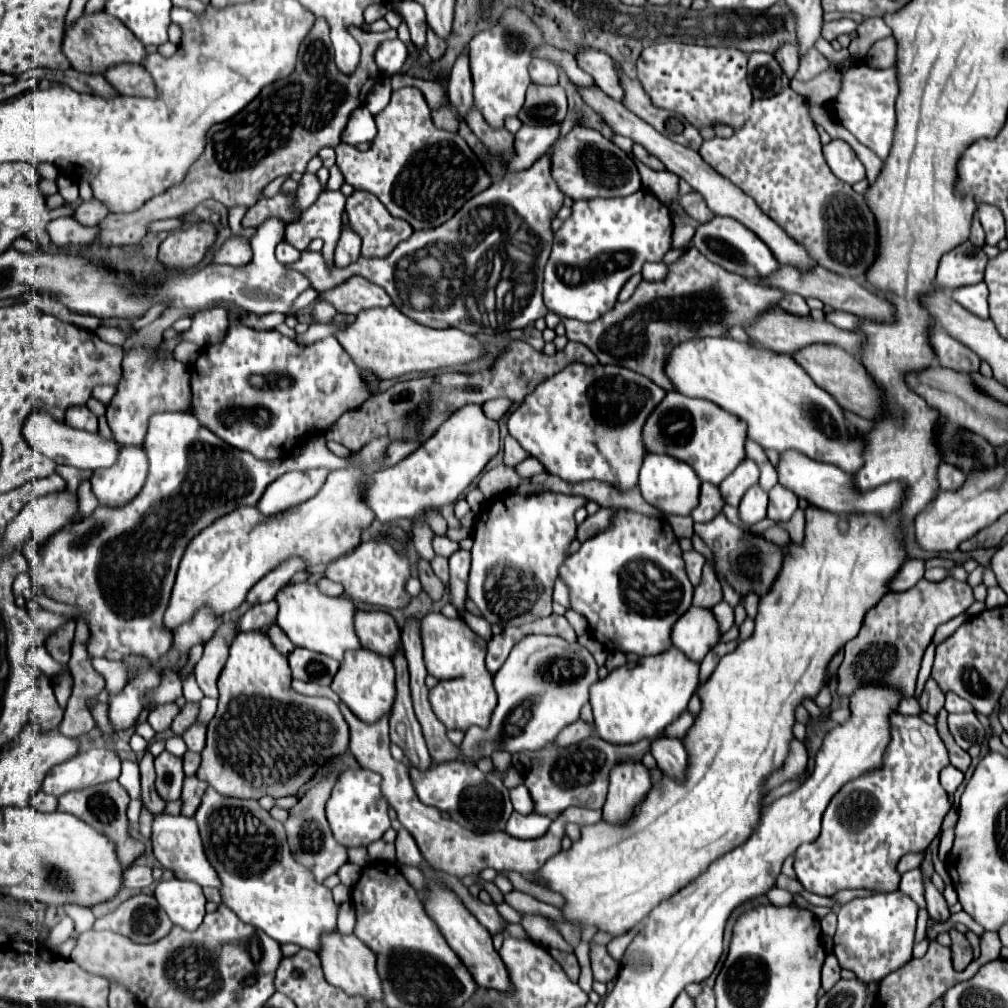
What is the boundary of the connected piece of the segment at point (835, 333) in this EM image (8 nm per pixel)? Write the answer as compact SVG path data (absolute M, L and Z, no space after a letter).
M777 310L777 314L767 314L767 318L763 318L763 322L759 322L759 326L751 326L751 330L747 330L747 334L759 342L763 348L773 350L777 354L795 354L801 348L807 348L811 344L833 344L843 348L849 354L859 354L863 344L865 344L865 336L859 332L849 332L849 330L841 330L825 320L813 320L811 316L807 318L791 318L791 314L783 314L783 310Z

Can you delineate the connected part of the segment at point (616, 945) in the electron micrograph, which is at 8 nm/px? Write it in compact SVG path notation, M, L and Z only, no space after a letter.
M631 928L631 930L627 930L625 934L621 934L621 936L613 938L613 942L611 942L611 944L607 944L609 954L619 962L619 960L621 960L621 956L623 956L623 952L625 952L625 948L629 946L629 942L631 942L637 934L639 934L639 928Z

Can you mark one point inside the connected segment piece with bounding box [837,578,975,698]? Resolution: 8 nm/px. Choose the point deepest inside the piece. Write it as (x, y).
(887, 651)

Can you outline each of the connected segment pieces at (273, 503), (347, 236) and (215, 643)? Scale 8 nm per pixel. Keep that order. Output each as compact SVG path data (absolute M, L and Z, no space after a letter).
M307 470L307 472L287 472L279 476L263 492L261 500L257 502L257 510L263 516L271 516L289 510L299 502L305 502L307 498L311 498L311 494L315 494L315 490L319 490L327 474L329 470Z
M343 214L343 232L341 232L341 238L335 248L335 264L339 268L345 268L345 266L357 262L359 254L361 254L361 238L347 226L347 218Z
M223 622L223 626L219 626L219 634L205 644L203 658L193 670L195 680L205 696L217 698L217 676L227 660L227 646L231 644L231 638L235 638L235 622Z

